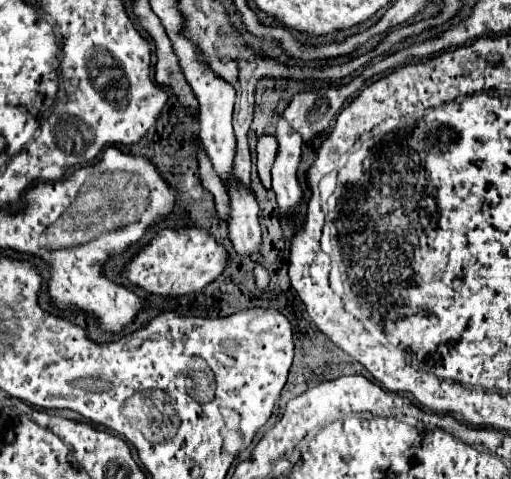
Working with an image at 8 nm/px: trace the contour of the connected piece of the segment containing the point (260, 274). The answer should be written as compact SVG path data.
M255 263L253 273L255 273L255 283L257 283L257 287L259 287L261 291L265 291L265 289L267 289L267 285L269 285L269 273L267 273L267 269L265 269L263 265Z

